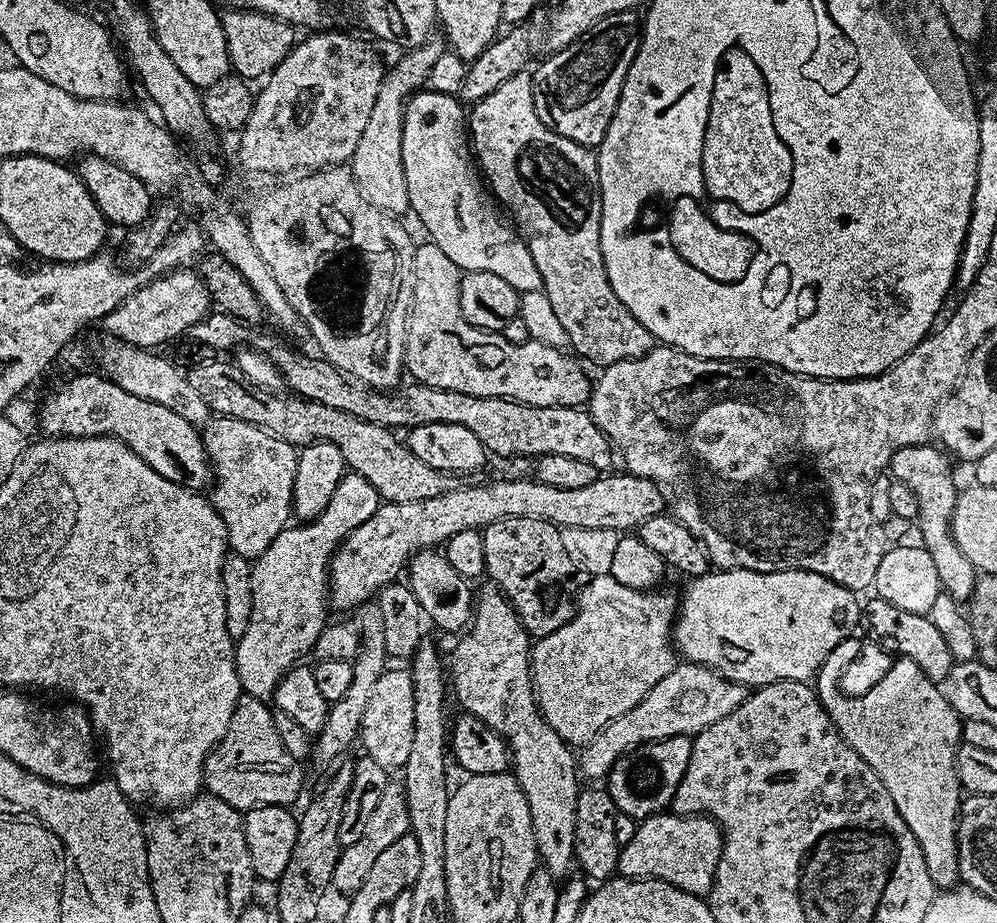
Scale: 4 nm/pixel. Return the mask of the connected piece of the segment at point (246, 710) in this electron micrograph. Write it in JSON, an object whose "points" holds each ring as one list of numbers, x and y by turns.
{"points":[[241,695,226,734,216,743,216,747,204,757,203,787,211,795,222,798,222,802,226,802,231,808,237,810,274,806,275,804,291,805,291,800,299,794,300,787,304,784,304,772,300,769,299,762,288,753,288,748,284,745,279,730,276,729,275,719,277,720,277,717,274,715,273,709,264,700]]}

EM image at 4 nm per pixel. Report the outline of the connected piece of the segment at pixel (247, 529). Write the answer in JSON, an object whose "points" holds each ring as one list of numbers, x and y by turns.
{"points":[[217,415,202,428,204,449,212,466,214,483,211,485,210,503,224,523,224,534,229,549,242,554,247,560,255,561,278,538,283,528,289,527,292,510,292,491,296,473,297,449,282,438,263,432,250,422,238,418]]}

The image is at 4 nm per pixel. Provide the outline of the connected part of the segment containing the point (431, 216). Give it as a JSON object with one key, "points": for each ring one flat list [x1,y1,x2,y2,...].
{"points":[[421,90,409,96,404,105,402,166,406,174,411,211,416,211,417,218,432,235,429,236,431,243,437,244,464,272,493,272,498,274,498,278,506,278,506,282,510,282,510,286,514,286,514,290,521,294,541,291,544,283,538,274,538,266,534,266,534,258,530,258,530,250,524,245,517,229,507,219,504,221,500,217,501,209,494,203,474,163,474,153,466,131,466,108,463,106,457,97,431,90]]}

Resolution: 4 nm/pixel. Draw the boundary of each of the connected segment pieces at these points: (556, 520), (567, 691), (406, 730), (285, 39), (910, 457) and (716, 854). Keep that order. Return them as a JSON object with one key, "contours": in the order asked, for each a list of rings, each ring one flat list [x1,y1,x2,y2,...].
{"contours":[[[600,474,597,475,594,482,590,482,590,486,582,486,579,490,558,490,558,486,546,486,541,480,529,478,529,480,496,480,493,484,474,484,470,488,460,488,460,486,453,487,451,492,442,494,438,498,426,498,418,502,402,502,401,504,393,504,391,502,381,503,380,509,377,510,370,518,366,518,366,522,362,522,362,526,358,526,347,538,342,541,340,547,332,554,332,563,328,569,328,595,330,597,330,604,333,609,336,608,352,608,352,610,359,609,361,605,371,601,373,597,379,593,381,588,384,588,397,579,396,576,405,571,406,565,411,561,412,557,416,555,418,550,432,550,437,546,443,545,454,534,462,534,462,530,483,530,489,524,498,522,502,518,509,516,510,518,538,518,545,520,551,524,555,524,557,528,585,528,586,530,614,530,615,532,624,534,629,530,635,529,642,522,646,522,646,518,654,518,661,515,665,511,664,496,666,500,666,492,661,485,657,484,654,480,647,480,641,476,634,476,631,474,623,474,624,476,612,476,613,474]],[[610,574,593,576,583,585,572,617,554,634,539,637,531,645,532,686,540,701,540,712,569,745,591,742,614,718,638,706,644,695,676,667,678,652,670,641,678,616,678,600,660,591,626,586]],[[400,666,389,667,378,678,366,714,360,723,359,739,364,740,363,751,374,762,389,770,403,769,406,758,410,758,410,746,414,743,414,686,412,673]],[[224,8,220,12,220,25,226,38,231,71,245,82,267,77,269,72,273,72,291,54,298,43,297,29,291,24,254,10]],[[931,443,908,444,893,452,890,476,893,481,905,484,918,502,919,543,930,554,930,558,934,558,934,570,938,570,941,589,950,593,957,602,964,602,972,595,978,569,970,562,970,558,966,558,966,554,962,554,962,550,958,550,958,542,954,542,952,537,952,515,956,509,958,487,952,481,949,457,939,447,932,447]],[[665,810,659,816,647,816,645,820,637,823,634,838,626,842,620,849,617,873,629,880,661,880,673,884,684,892,689,892,698,897,703,897,712,889,716,877,716,867,724,849,724,838,719,824,715,820,702,816,678,816]]]}

